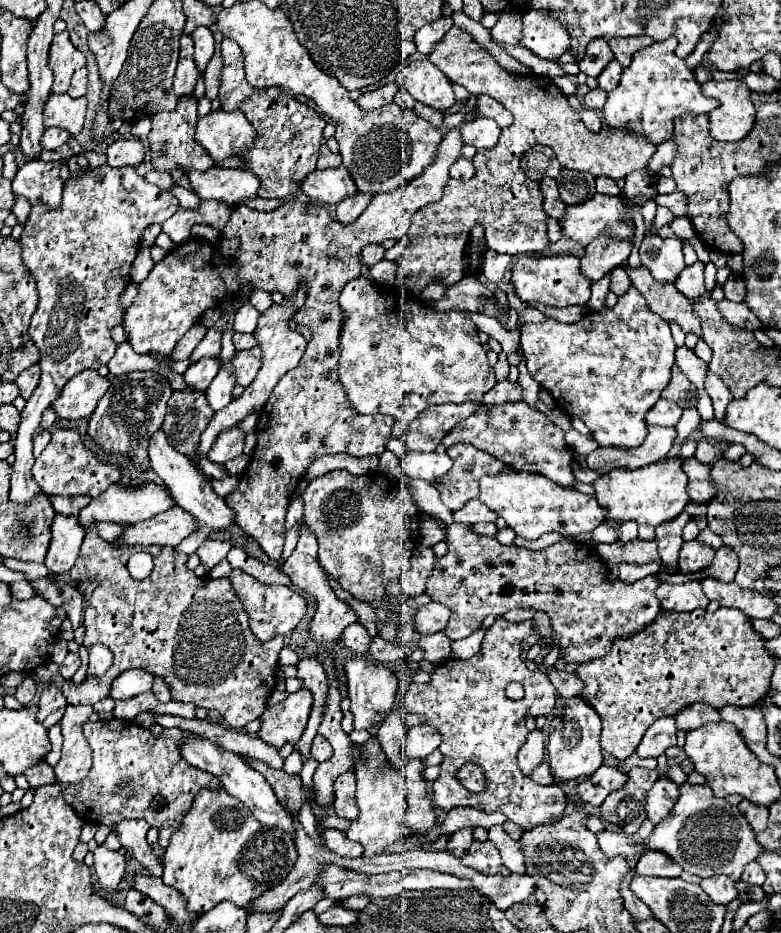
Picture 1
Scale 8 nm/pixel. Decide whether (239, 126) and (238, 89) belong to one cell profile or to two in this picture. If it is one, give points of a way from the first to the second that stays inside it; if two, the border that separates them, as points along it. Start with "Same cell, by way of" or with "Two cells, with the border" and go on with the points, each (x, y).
Two cells, with the border (221, 108), (223, 111), (228, 112), (238, 110), (243, 112), (249, 123), (257, 130), (258, 137), (255, 145), (240, 156)

